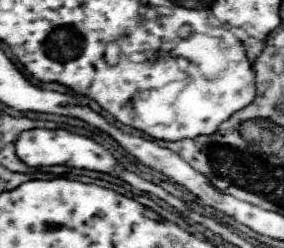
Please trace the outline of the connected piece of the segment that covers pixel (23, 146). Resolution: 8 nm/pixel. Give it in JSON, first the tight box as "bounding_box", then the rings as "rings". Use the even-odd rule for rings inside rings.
{"bounding_box":[16,128,188,212],"rings":[[[56,128],[56,130],[24,130],[18,140],[16,140],[16,156],[32,166],[32,168],[38,168],[38,166],[70,166],[70,168],[86,168],[86,170],[98,170],[98,172],[106,172],[106,174],[112,174],[116,178],[122,178],[124,182],[132,184],[134,188],[142,190],[142,192],[150,192],[162,200],[166,200],[170,206],[174,206],[178,212],[186,212],[188,206],[180,200],[180,198],[174,198],[172,194],[164,192],[164,188],[160,188],[158,184],[152,184],[148,180],[142,180],[140,176],[136,176],[134,172],[128,172],[124,166],[118,164],[118,160],[108,152],[104,150],[98,142],[94,142],[92,138],[86,138],[86,136],[80,136],[80,134],[74,134],[74,132],[68,132],[68,130],[62,130],[62,128]]]}

